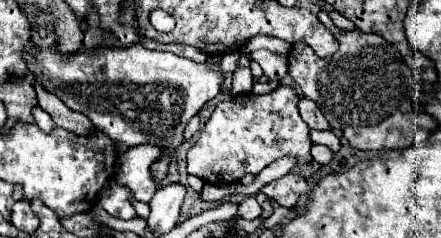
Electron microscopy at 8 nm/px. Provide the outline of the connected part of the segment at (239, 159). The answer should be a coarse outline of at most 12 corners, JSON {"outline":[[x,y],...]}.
{"outline":[[291,86],[215,106],[187,152],[211,184],[311,160]]}

